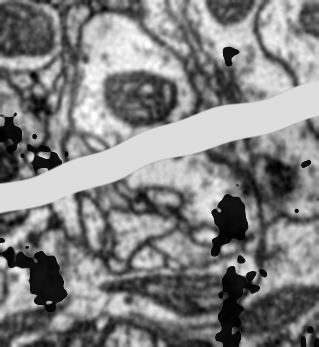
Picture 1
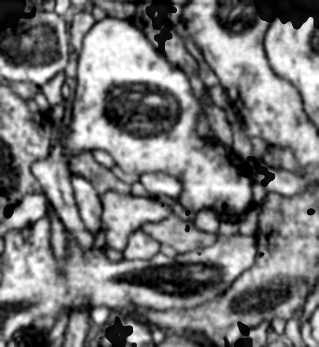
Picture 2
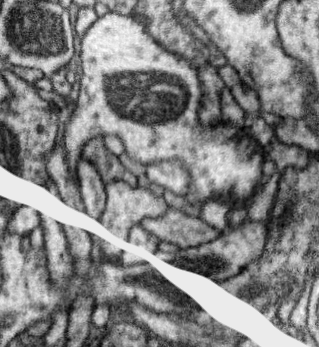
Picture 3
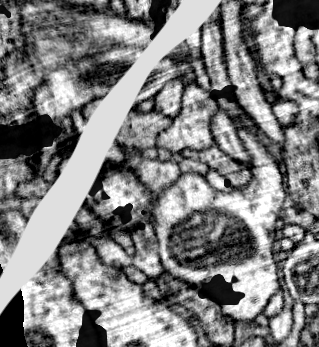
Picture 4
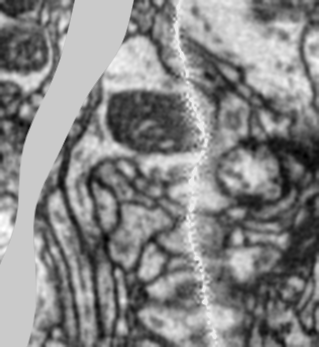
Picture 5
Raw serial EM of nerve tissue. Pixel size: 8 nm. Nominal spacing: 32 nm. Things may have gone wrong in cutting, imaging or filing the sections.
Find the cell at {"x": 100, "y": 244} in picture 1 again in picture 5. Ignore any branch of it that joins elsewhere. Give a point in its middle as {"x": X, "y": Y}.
{"x": 107, "y": 203}

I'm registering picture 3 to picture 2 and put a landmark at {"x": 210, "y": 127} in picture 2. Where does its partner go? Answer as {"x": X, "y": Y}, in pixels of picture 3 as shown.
{"x": 219, "y": 109}

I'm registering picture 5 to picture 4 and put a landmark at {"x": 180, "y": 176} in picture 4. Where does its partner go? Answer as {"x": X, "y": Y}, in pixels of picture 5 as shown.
{"x": 164, "y": 185}

